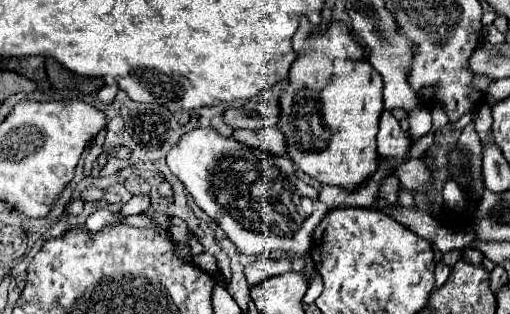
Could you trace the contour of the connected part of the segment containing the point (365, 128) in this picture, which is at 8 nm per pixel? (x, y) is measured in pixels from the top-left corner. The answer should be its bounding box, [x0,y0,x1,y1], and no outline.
[277,18,383,190]

